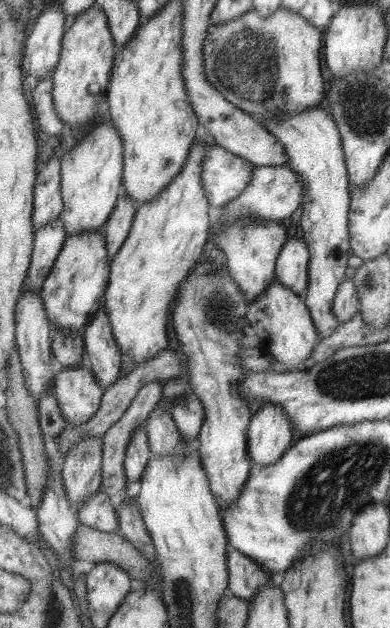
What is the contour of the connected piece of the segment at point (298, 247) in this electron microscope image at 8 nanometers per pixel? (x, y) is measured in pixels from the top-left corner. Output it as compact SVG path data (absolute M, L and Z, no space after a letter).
M289 236L276 264L276 278L299 296L305 295L309 282L310 252L305 239Z

